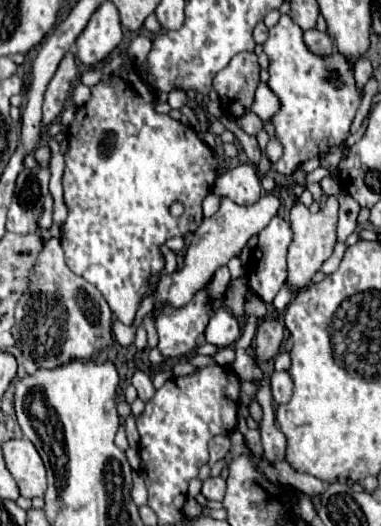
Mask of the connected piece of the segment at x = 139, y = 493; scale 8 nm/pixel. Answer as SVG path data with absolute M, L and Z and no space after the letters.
M133 473L133 489L131 489L131 497L137 505L145 505L147 503L147 489L143 479L139 477L139 473Z

